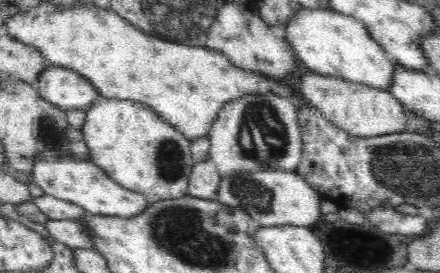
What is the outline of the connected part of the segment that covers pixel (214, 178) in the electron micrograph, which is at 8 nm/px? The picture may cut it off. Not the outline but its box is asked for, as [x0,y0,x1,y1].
[187,161,222,199]

